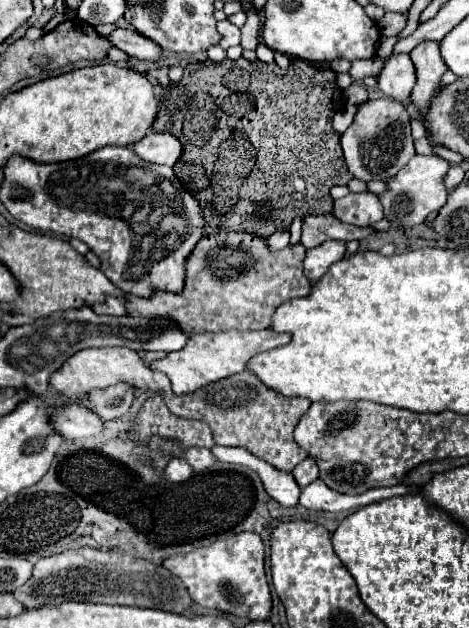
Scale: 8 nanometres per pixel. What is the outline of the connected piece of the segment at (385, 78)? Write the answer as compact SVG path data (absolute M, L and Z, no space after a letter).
M408 54L390 56L382 72L378 74L378 88L386 96L402 104L408 104L410 92L414 88L414 80L416 80L416 72L410 56Z

